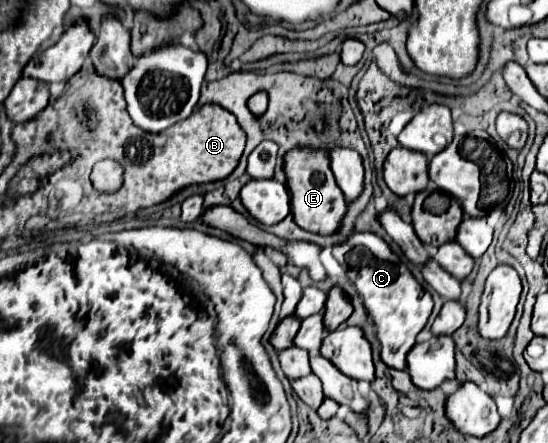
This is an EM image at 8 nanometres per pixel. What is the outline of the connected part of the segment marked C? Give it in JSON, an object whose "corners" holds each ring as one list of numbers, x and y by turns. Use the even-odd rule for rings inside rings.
{"corners":[[375,233,351,235,347,243,333,247,333,257,355,283,359,295,363,295,363,303,377,327,377,337,381,341,381,359,393,369,405,369,407,353,415,345,417,333,425,327,431,315,431,293,417,283,407,265,391,251,387,241]]}

